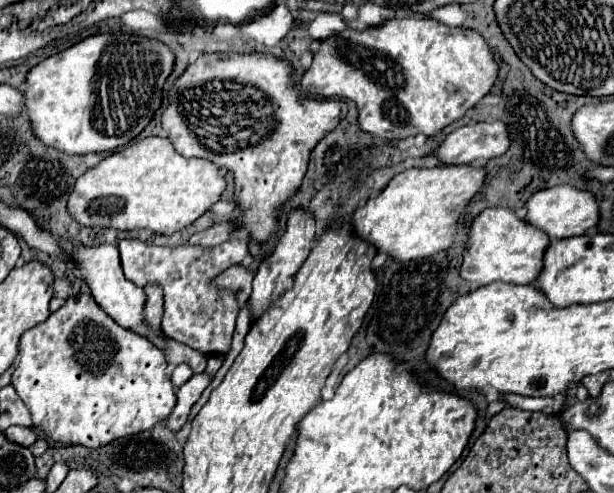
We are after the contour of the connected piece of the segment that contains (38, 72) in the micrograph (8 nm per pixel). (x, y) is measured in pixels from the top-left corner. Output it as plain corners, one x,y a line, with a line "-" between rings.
121,31
93,35
77,45
41,61
27,75
29,89
25,91
25,109
33,119
37,137
69,155
107,153
135,139
153,119
163,101
163,85
175,65
173,51
159,39
127,35

